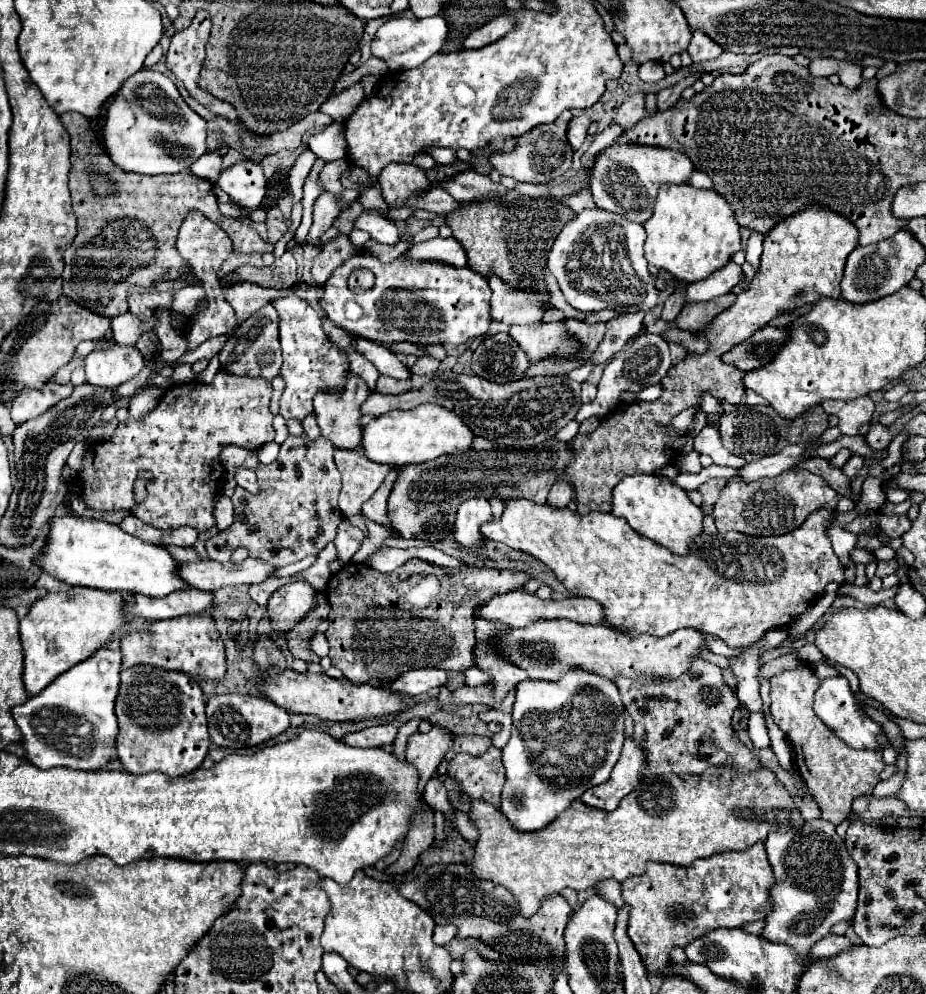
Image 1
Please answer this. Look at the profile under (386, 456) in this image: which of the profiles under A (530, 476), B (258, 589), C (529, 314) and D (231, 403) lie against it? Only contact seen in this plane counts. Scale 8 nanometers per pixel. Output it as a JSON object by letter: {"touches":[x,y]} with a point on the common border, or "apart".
{"A":{"touches":[436,457]},"B":"apart","C":"apart","D":"apart"}

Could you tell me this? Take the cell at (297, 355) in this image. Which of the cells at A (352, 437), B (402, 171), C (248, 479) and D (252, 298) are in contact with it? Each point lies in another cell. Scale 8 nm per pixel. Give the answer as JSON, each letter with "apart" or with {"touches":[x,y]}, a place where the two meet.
{"A":{"touches":[329,389]},"B":"apart","C":"apart","D":{"touches":[277,296]}}

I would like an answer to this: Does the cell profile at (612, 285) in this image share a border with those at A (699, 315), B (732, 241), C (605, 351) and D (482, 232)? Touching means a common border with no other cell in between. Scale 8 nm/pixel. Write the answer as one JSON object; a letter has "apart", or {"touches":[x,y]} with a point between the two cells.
{"A":"apart","B":{"touches":[643,244]},"C":{"touches":[631,311]},"D":{"touches":[558,235]}}

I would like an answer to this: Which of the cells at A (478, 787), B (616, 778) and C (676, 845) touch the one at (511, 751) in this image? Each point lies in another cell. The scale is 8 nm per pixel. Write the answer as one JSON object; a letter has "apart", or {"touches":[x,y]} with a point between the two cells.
{"A":{"touches":[505,775]},"B":{"touches":[610,773]},"C":{"touches":[539,828]}}

